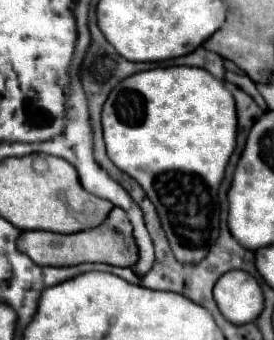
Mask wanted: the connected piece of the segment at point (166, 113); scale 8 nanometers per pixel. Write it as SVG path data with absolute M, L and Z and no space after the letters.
M159 67L127 77L103 105L103 137L109 159L129 173L157 207L173 255L181 263L199 263L219 237L217 193L225 167L237 147L237 109L223 81L199 67Z

